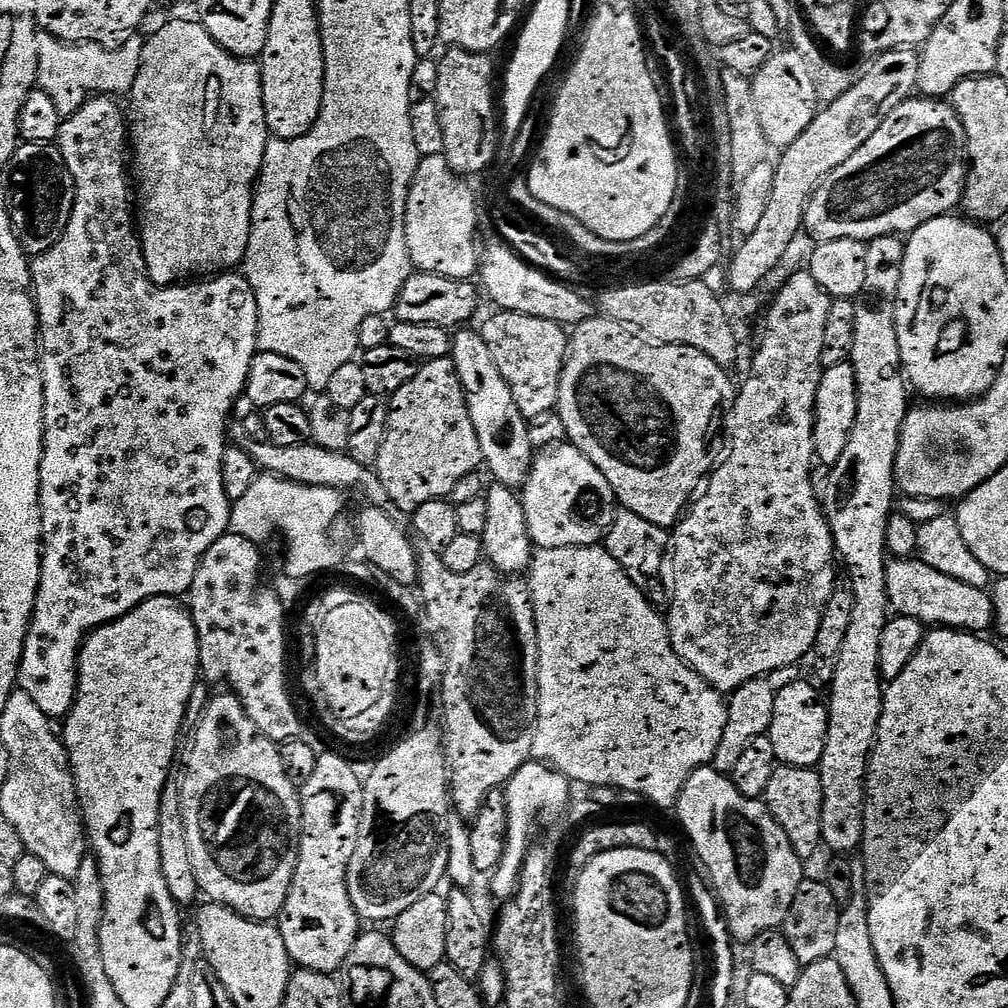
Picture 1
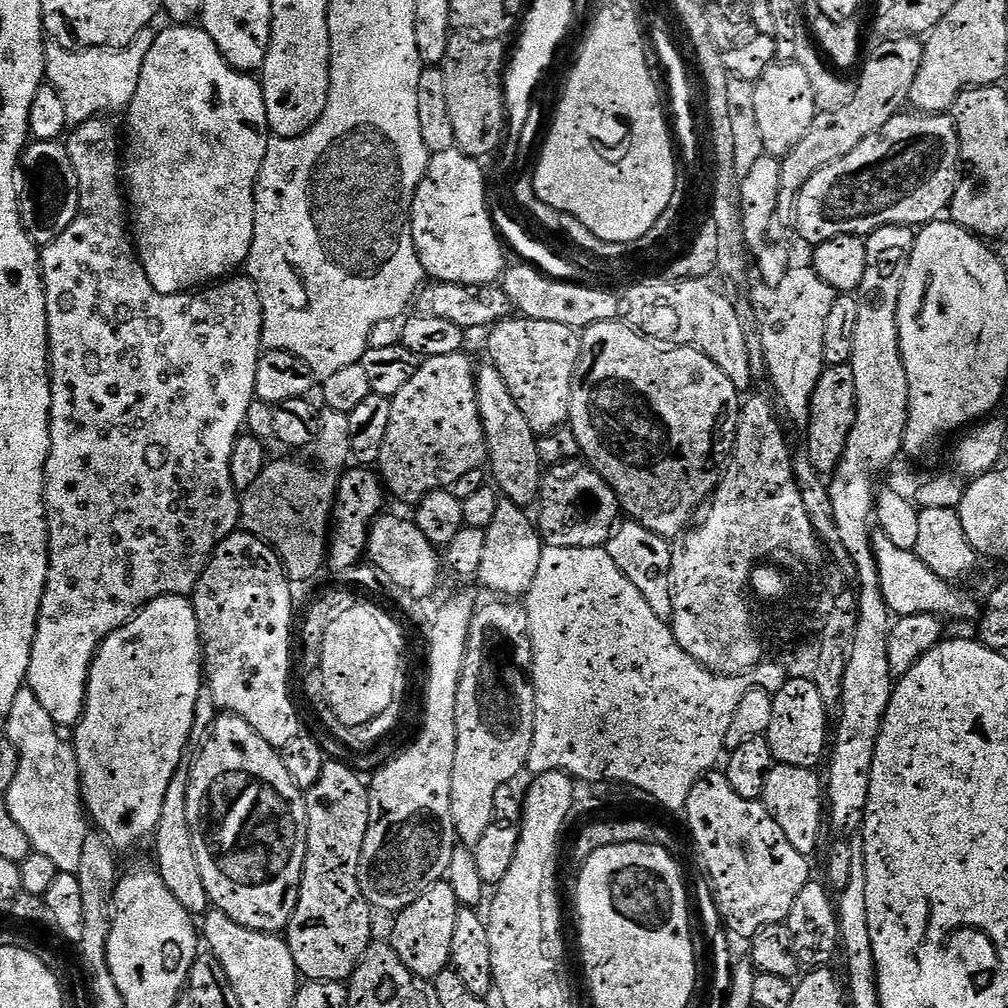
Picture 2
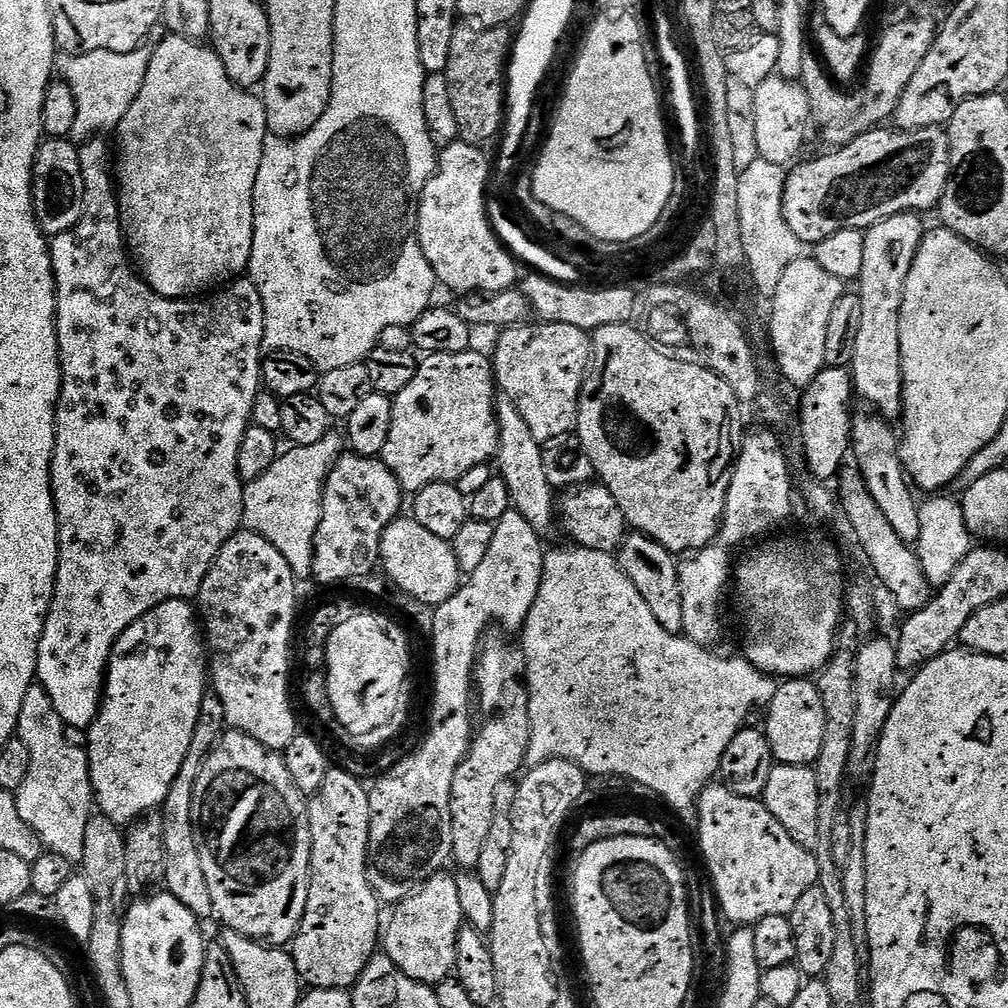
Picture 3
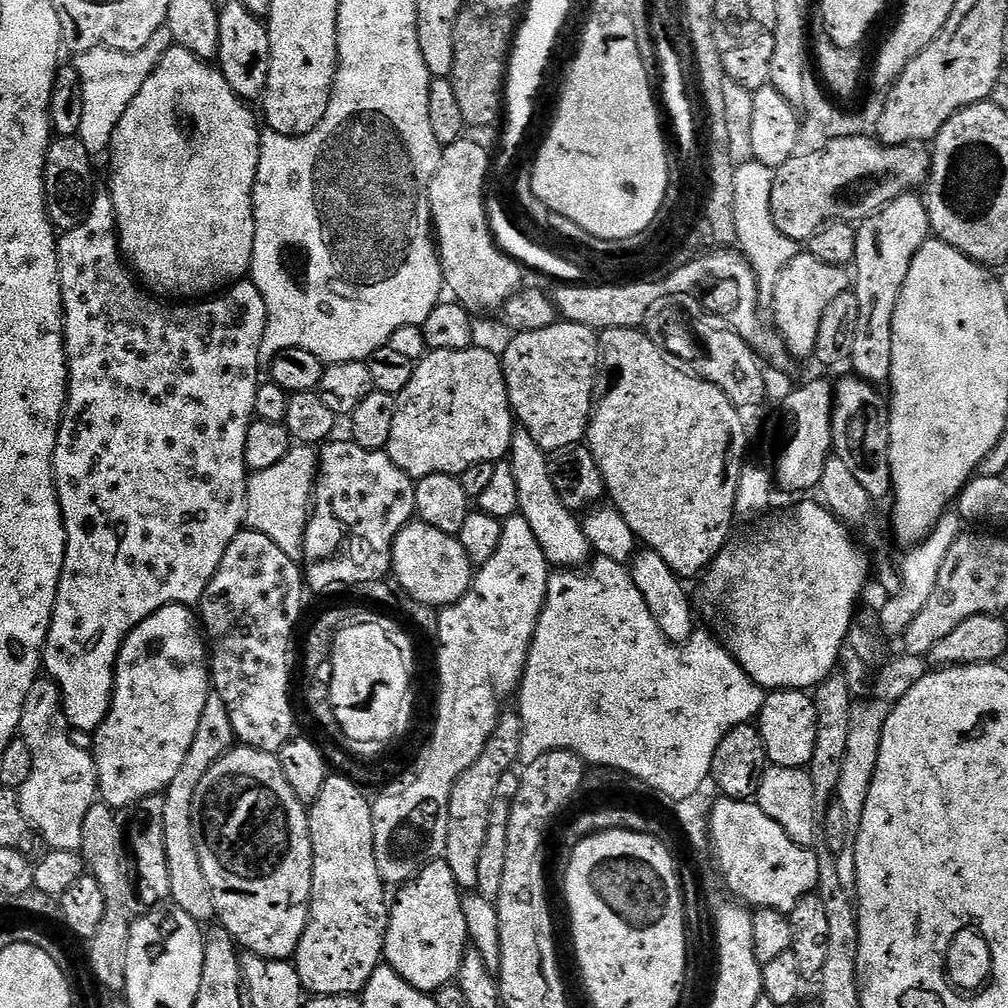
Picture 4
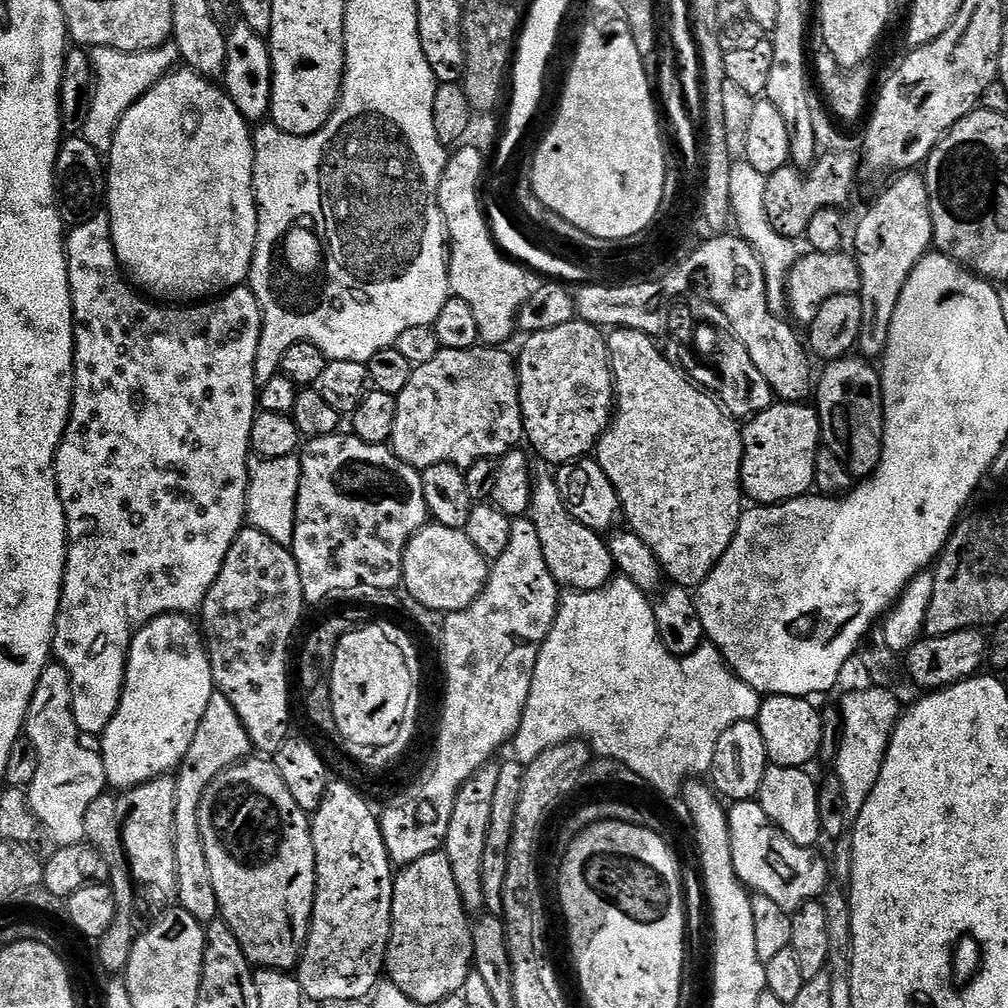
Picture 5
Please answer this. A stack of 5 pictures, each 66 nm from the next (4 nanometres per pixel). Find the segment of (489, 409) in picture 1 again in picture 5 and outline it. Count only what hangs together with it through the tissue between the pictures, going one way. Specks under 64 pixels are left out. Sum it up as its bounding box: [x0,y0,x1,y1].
[530,466,609,592]

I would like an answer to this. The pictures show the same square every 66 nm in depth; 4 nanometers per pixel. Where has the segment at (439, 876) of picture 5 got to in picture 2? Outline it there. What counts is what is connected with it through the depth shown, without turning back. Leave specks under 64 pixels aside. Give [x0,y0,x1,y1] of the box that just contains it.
[390,882,461,982]

